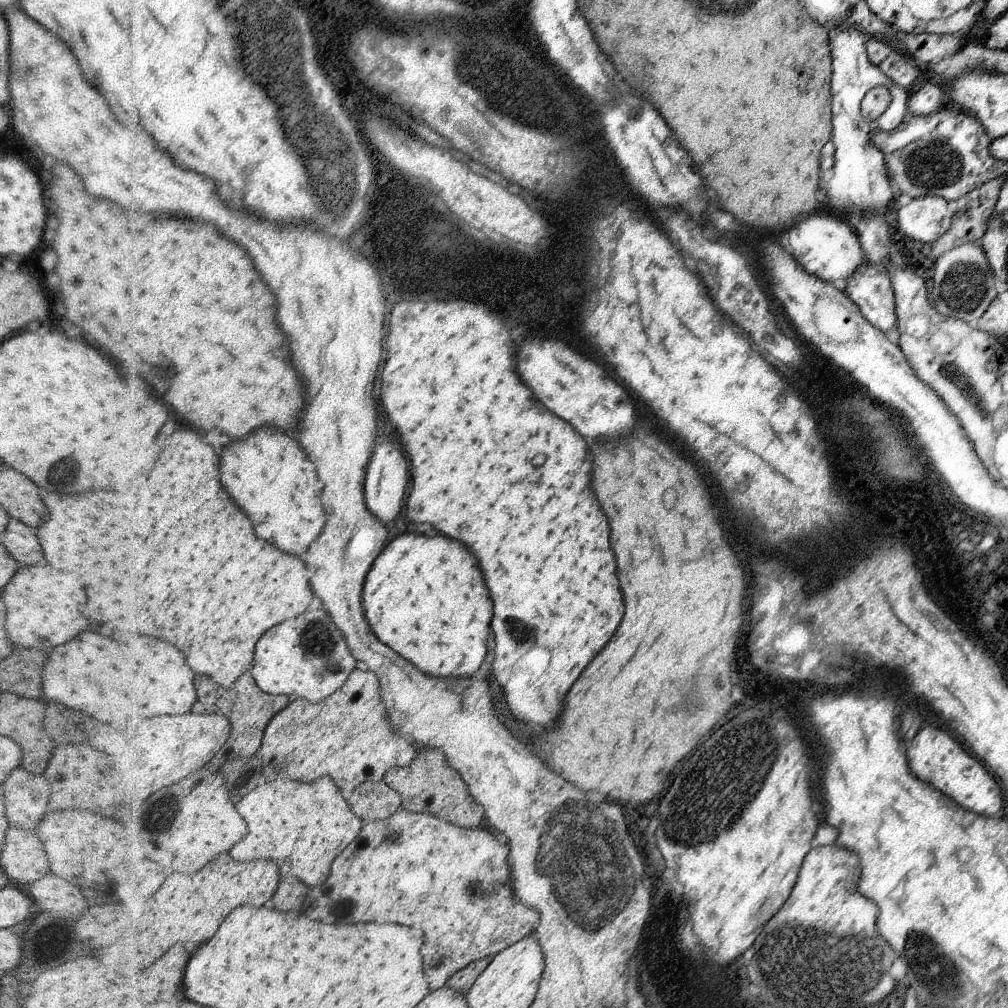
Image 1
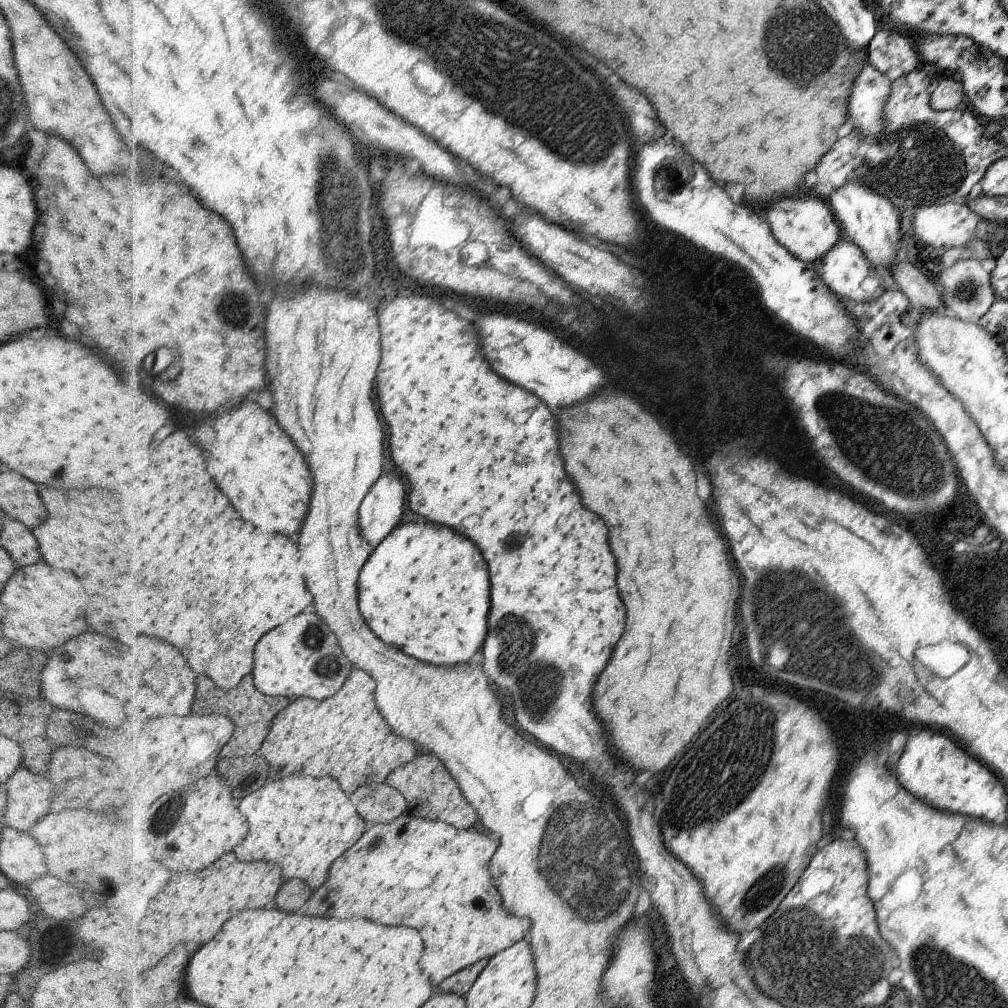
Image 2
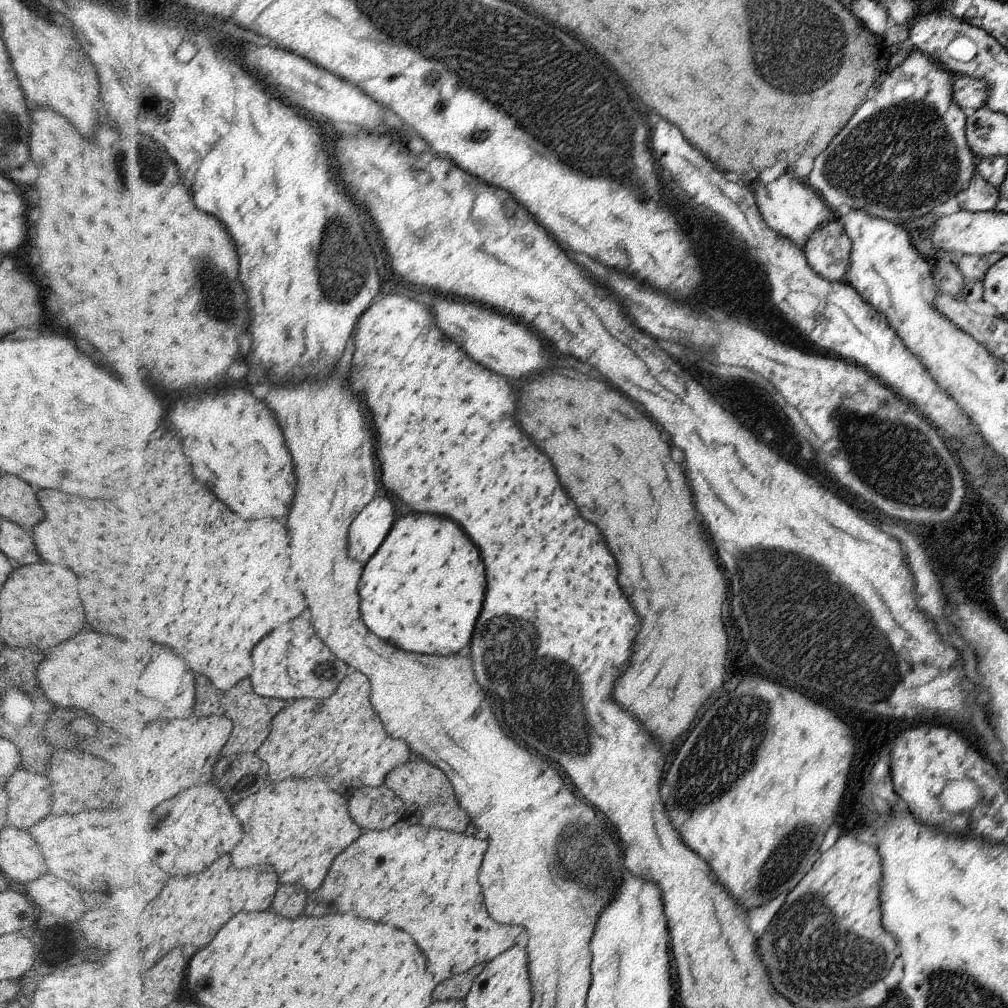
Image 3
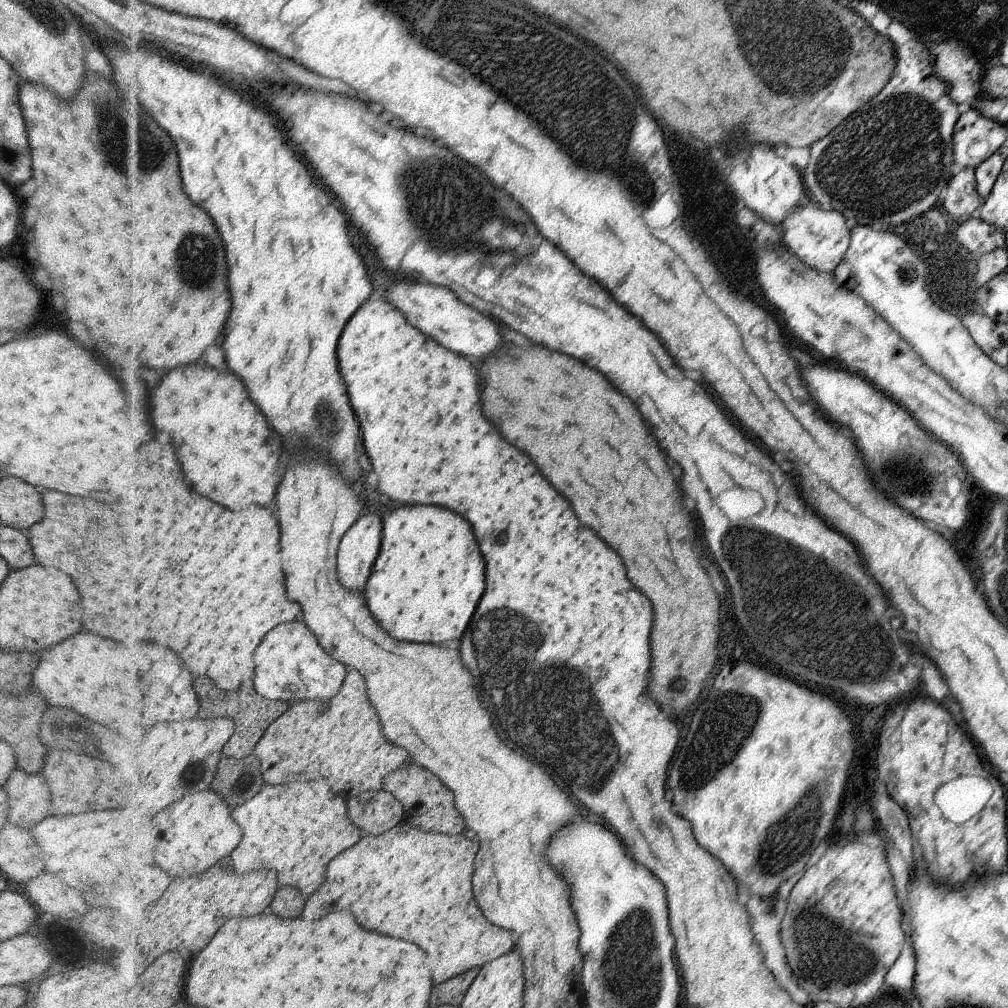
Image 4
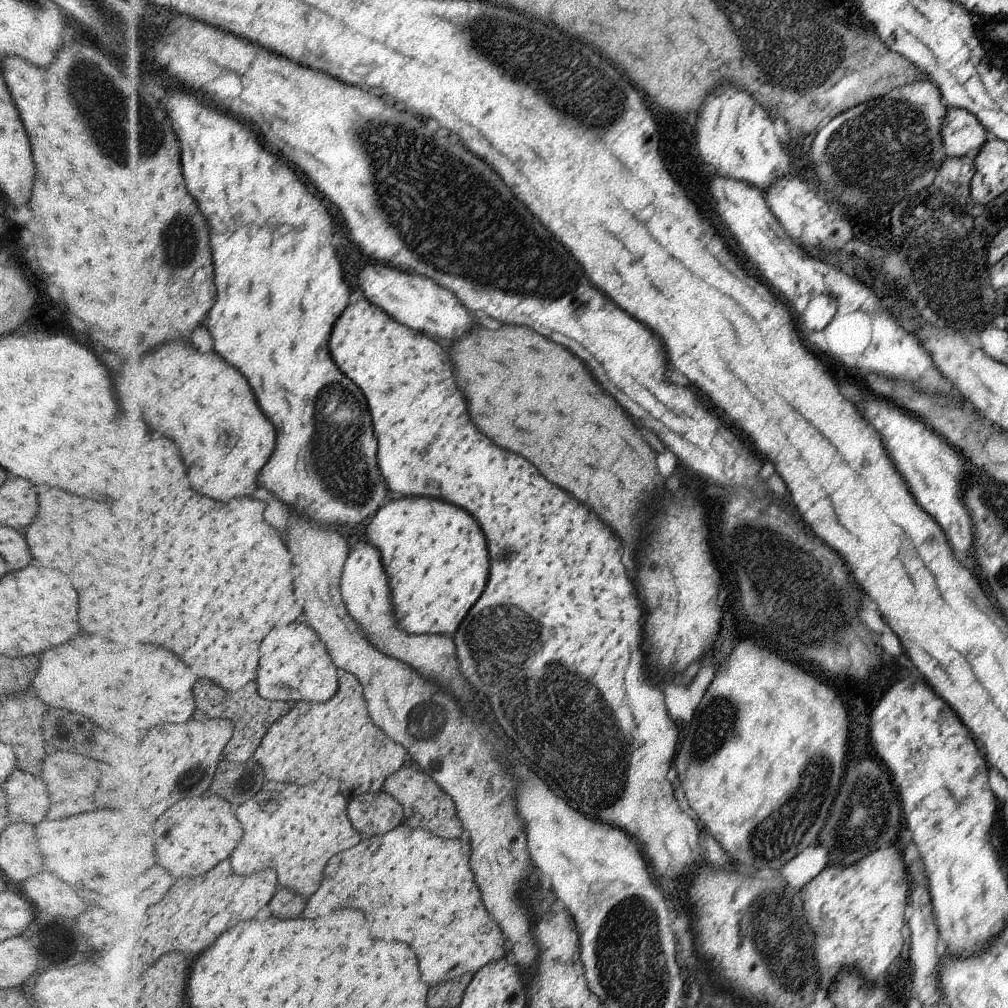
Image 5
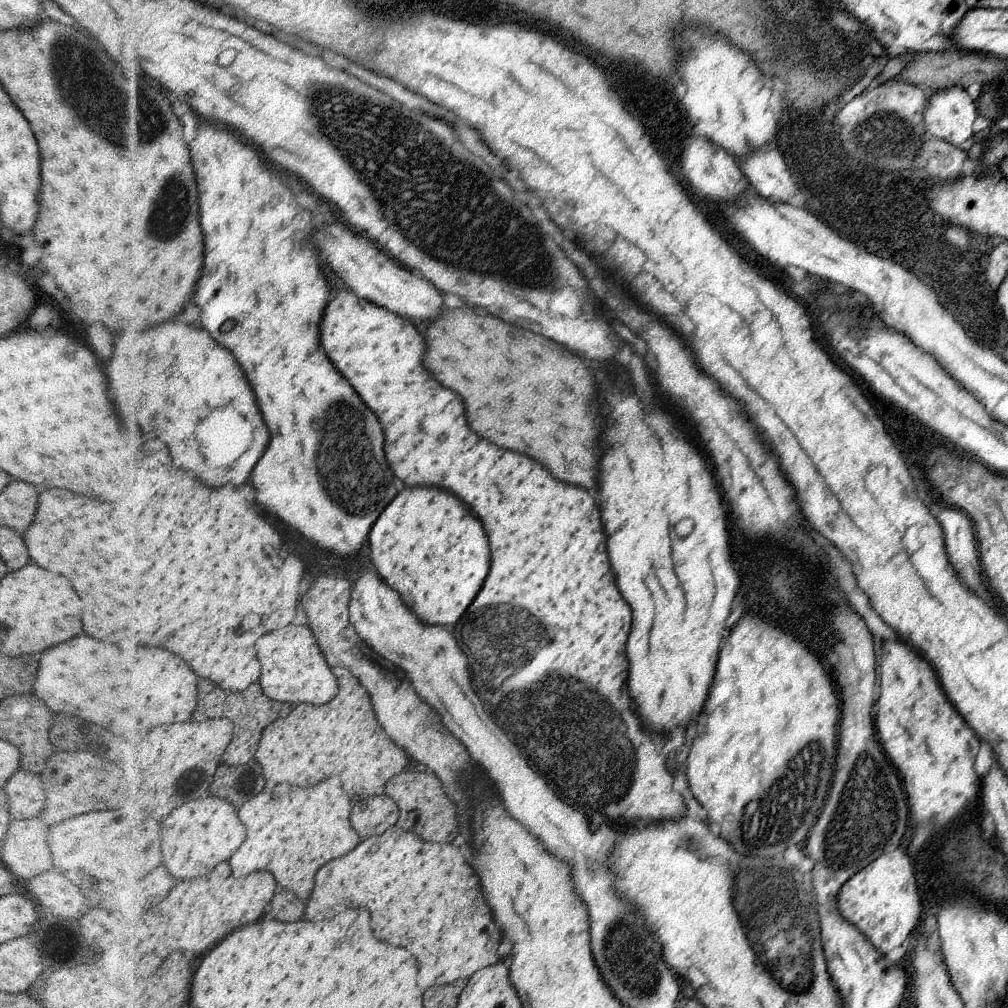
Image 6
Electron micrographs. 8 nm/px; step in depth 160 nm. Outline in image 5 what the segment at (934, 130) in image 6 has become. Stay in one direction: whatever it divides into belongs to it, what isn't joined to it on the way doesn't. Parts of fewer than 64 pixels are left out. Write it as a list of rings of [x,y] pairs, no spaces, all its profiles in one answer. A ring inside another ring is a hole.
[[[948,108],[942,126],[943,148],[948,157],[974,156],[990,134],[978,117],[966,109]]]

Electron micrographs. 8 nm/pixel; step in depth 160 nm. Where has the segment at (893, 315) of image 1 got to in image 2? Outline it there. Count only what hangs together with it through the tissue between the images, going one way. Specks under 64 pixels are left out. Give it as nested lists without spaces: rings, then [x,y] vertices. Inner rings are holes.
[[[839,240],[823,259],[815,260],[811,264],[822,282],[830,288],[839,298],[852,299],[856,302],[870,302],[876,300],[886,289],[884,279],[880,272],[875,271],[871,262],[864,256],[863,250],[852,241]]]

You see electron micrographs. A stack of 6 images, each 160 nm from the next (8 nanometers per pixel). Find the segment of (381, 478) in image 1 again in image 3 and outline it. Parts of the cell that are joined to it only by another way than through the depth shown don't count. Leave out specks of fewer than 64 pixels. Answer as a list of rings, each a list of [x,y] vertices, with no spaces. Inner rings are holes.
[[[376,496],[352,526],[352,558],[366,566],[390,534],[394,518],[392,502],[386,496]]]

